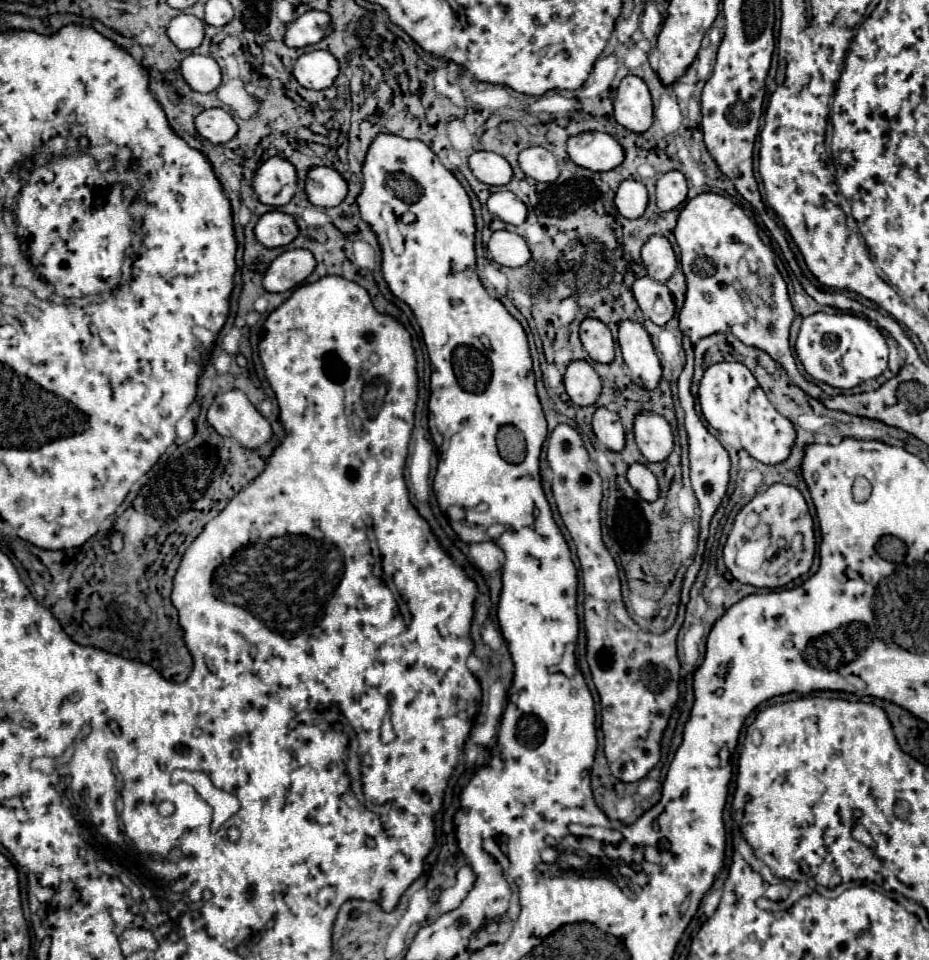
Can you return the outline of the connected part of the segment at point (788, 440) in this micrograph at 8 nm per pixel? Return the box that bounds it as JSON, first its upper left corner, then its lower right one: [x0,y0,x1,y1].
[699,363,795,465]

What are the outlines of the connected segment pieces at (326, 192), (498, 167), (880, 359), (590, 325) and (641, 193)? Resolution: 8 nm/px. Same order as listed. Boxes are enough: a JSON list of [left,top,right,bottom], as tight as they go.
[[305,167,347,207],[469,151,513,185],[795,313,887,389],[579,319,615,363],[615,181,649,219]]

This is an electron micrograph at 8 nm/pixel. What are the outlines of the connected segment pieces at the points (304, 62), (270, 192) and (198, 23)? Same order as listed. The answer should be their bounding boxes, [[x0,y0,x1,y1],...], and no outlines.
[[293,51,339,89],[253,157,297,207],[167,13,205,51]]

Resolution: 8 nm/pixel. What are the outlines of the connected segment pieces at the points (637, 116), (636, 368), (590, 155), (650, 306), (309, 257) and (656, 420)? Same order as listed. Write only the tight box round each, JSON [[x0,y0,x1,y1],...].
[[613,75,653,133],[619,321,661,391],[567,131,623,171],[633,277,675,327],[265,249,315,291],[635,415,673,461]]

